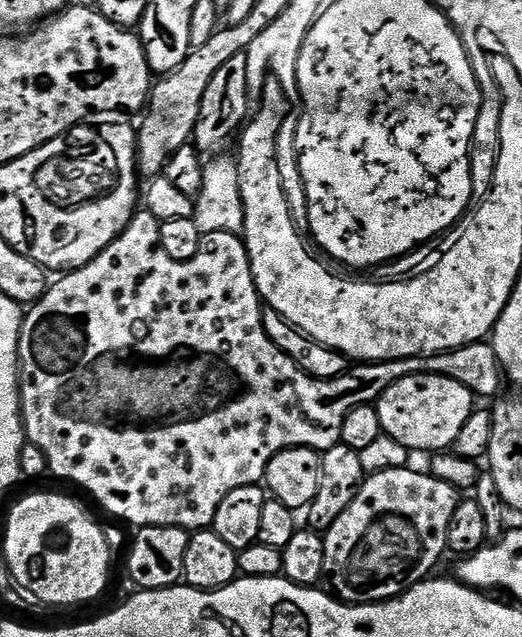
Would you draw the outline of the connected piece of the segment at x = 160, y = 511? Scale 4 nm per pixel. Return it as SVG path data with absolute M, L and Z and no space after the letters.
M147 209L138 210L124 233L90 263L70 270L58 279L61 280L58 283L56 280L42 299L28 308L21 321L17 361L21 380L21 421L25 425L25 437L28 442L43 449L43 457L47 457L52 474L78 483L87 494L94 495L101 502L103 510L110 511L117 519L134 523L137 529L184 527L192 533L212 528L215 513L219 505L223 505L223 497L227 497L231 489L260 484L271 457L292 447L309 447L318 453L331 449L341 442L343 421L353 407L376 404L387 388L408 375L446 375L469 388L477 397L496 396L496 391L503 384L501 363L495 357L492 342L489 341L457 347L453 351L441 351L437 355L416 355L410 359L388 359L385 363L357 365L334 379L317 379L314 375L308 375L299 364L291 361L287 353L283 353L283 349L279 349L279 345L275 345L275 341L271 341L271 337L267 337L267 329L263 325L263 300L255 285L244 238L229 231L211 233L202 238L199 253L195 253L191 261L175 261L175 257L167 257L161 247L161 223Z

